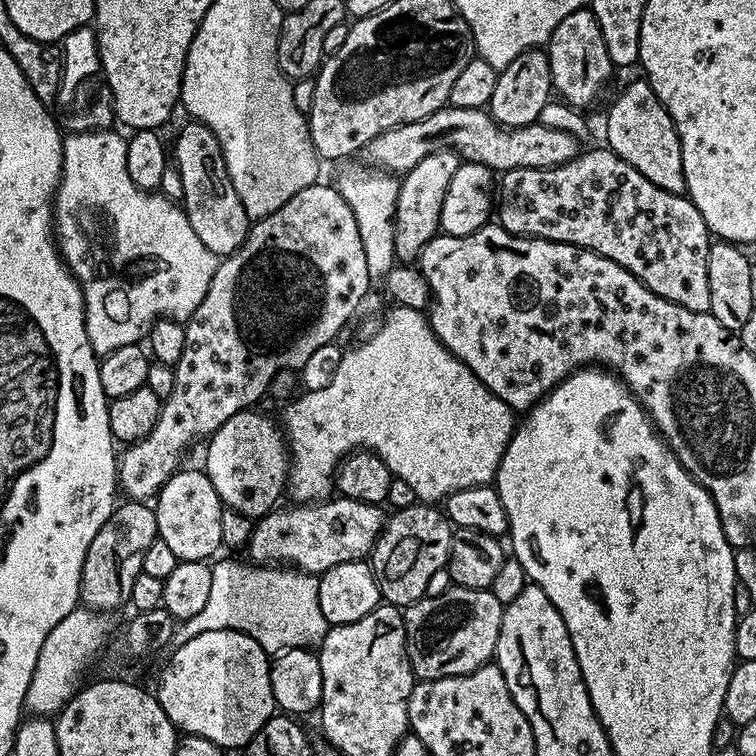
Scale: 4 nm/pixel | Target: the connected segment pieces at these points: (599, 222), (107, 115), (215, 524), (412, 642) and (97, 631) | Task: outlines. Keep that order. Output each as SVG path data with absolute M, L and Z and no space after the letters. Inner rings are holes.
M607 146L581 151L570 162L553 168L519 168L503 173L498 180L498 208L500 227L518 236L536 236L539 240L553 240L573 244L602 254L618 262L634 278L638 278L654 294L695 312L710 312L710 277L706 267L713 241L702 214L687 195L679 196L662 190L642 178L634 166L622 162Z
M88 26L74 29L66 34L63 40L59 41L58 48L60 48L58 59L62 65L62 71L60 74L60 92L55 98L55 103L61 104L65 113L70 111L80 113L80 116L76 116L76 120L72 120L72 124L76 124L72 132L107 129L111 125L108 123L113 123L114 113L111 99L105 98L106 92L102 87L100 51L95 31ZM95 100L100 101L97 104L92 104ZM88 116L92 116L92 120L88 120Z
M181 467L162 486L162 490L154 497L154 507L156 510L156 521L158 530L156 535L170 550L176 555L177 561L182 560L203 560L211 561L216 551L222 548L222 514L224 505L218 498L218 490L214 490L214 485L210 483L210 478L199 467Z
M448 586L445 592L429 594L424 599L407 605L403 609L406 638L408 639L408 657L413 677L417 681L437 680L470 674L483 664L489 663L496 655L498 646L498 630L502 630L502 614L504 605L491 590L482 588L457 588Z
M77 606L70 614L66 614L66 618L62 618L62 622L58 622L58 626L54 626L54 630L50 630L50 634L46 634L46 642L42 642L42 650L38 650L38 666L34 666L24 699L25 709L33 717L48 718L59 713L68 699L76 695L85 679L84 671L95 662L108 635L109 640L113 635L112 624L108 620L111 619L103 612Z

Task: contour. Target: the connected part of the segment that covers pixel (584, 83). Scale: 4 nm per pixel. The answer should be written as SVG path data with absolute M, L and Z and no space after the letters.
M591 7L579 8L562 18L547 42L546 51L555 95L577 110L587 110L614 73L610 54L606 54L606 38L602 38L598 18L594 18Z

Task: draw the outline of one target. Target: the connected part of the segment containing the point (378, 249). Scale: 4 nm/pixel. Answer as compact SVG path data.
M352 163L341 167L343 169L338 176L338 182L336 181L336 189L354 210L354 218L357 219L358 230L366 251L368 281L380 284L396 265L393 226L396 218L397 194L400 189L399 179L381 169L363 163L362 165Z

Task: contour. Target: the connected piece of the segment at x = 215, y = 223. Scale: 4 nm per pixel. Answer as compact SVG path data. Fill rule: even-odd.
M188 122L188 125L176 136L174 165L182 174L182 194L184 195L182 207L184 213L188 216L190 226L194 226L194 234L198 234L198 238L202 238L202 246L206 246L206 250L210 250L218 258L229 256L234 250L238 250L245 238L248 237L249 209L241 202L238 190L234 190L234 182L228 173L228 167L216 135L204 124Z

